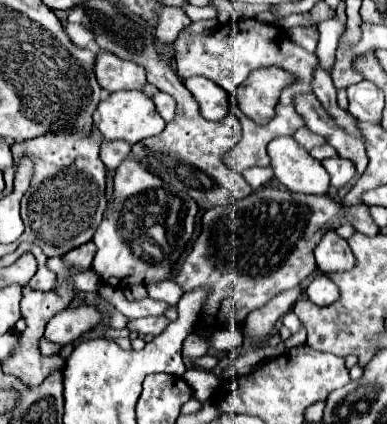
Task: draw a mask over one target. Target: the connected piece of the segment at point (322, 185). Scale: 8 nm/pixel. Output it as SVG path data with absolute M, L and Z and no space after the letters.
M281 136L269 142L267 152L271 156L271 168L275 178L291 192L299 194L327 194L329 174L305 148L293 138Z

